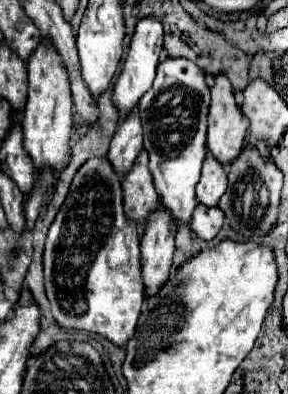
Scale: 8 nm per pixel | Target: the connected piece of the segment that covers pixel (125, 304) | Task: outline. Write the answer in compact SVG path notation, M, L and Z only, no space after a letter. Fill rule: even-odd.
M91 158L77 170L69 196L49 228L43 266L45 290L57 324L99 334L125 348L127 340L135 334L143 304L139 228L125 218L121 182L105 158ZM119 232L125 236L129 260L119 268L111 268L109 250Z

